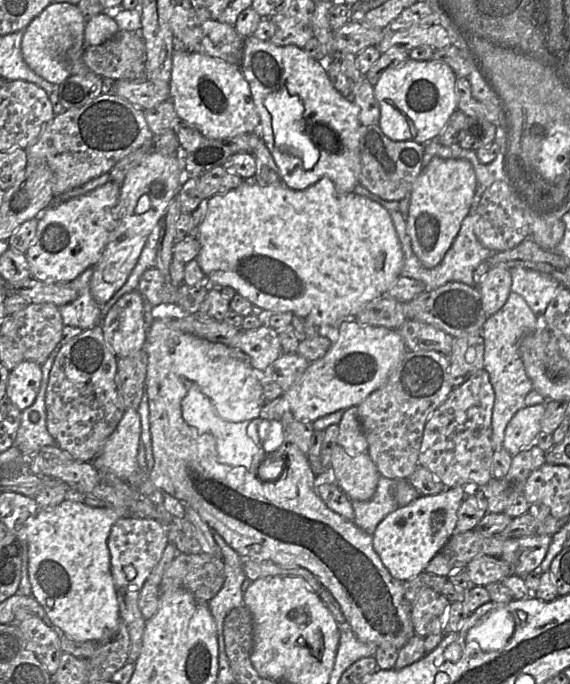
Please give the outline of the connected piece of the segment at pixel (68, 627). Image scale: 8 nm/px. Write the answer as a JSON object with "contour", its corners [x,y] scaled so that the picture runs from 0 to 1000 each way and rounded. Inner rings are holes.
{"contour":[[[114,730],[96,741],[68,744],[49,760],[49,841],[56,871],[102,925],[132,937],[184,939],[205,924],[211,896],[188,792],[202,763],[232,753],[223,738],[218,744],[167,743]]]}

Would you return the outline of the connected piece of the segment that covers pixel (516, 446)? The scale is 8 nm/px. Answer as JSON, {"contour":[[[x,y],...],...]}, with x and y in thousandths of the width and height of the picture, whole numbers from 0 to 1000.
{"contour":[[[954,589],[911,598],[888,624],[881,654],[904,667],[935,651],[951,630],[949,614],[954,604]]]}

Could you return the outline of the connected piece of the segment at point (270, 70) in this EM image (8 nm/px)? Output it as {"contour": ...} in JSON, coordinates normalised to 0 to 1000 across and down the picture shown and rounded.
{"contour":[[[446,53],[428,56],[426,88],[423,104],[437,123],[442,145],[454,168],[454,197],[472,218],[479,234],[488,246],[495,268],[512,278],[533,278],[565,260],[577,260],[591,278],[598,282],[618,282],[630,269],[628,262],[633,250],[633,232],[630,227],[630,175],[628,156],[611,143],[602,142],[581,123],[574,104],[565,94],[540,82],[535,75],[521,67],[488,67],[474,60],[460,60]]]}

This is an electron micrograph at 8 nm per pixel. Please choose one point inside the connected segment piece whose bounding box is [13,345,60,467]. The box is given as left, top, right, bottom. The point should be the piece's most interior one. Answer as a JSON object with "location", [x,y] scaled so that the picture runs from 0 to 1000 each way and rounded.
{"location":[56,635]}

